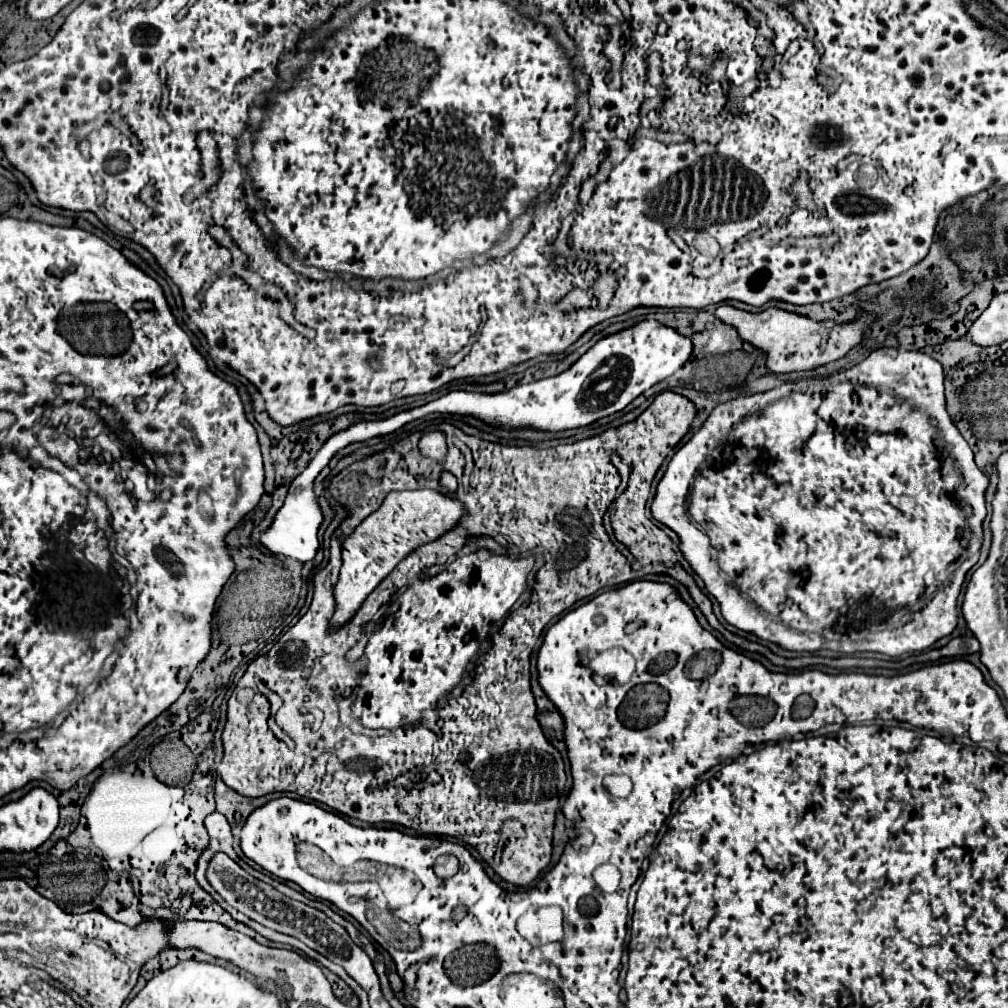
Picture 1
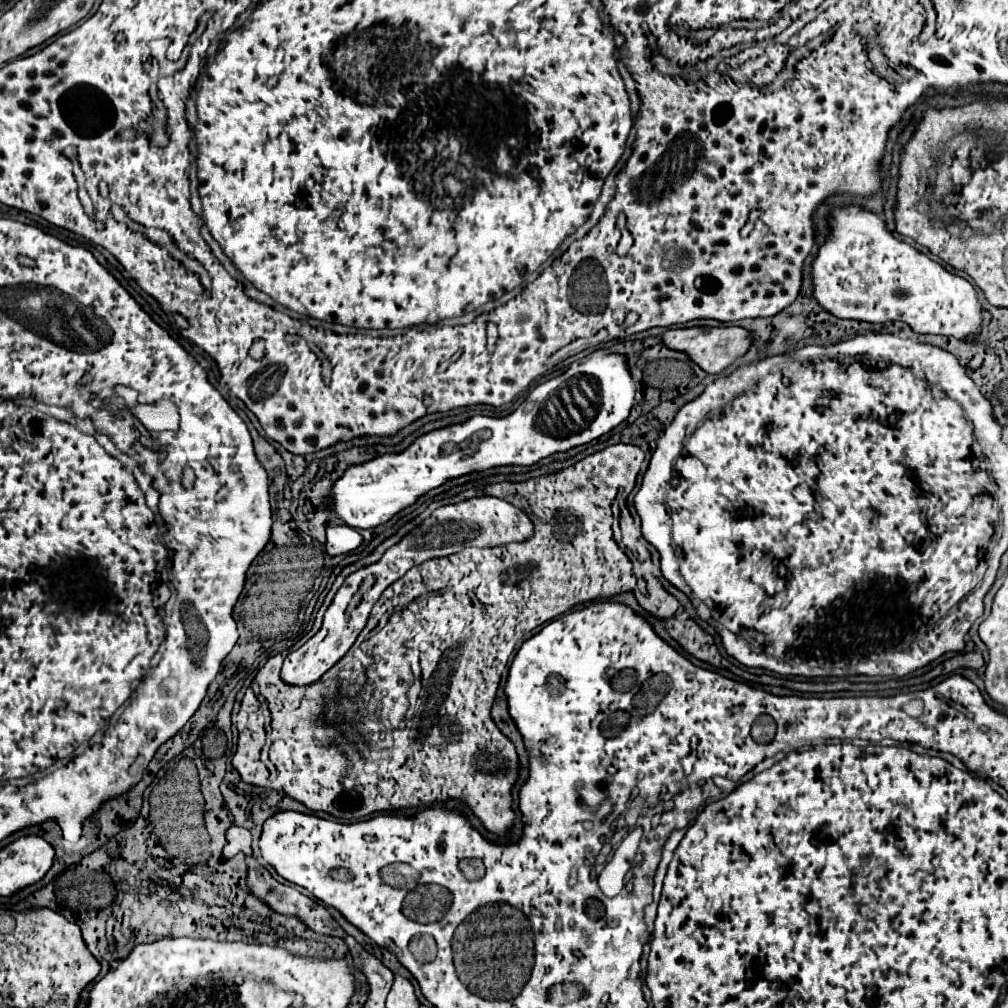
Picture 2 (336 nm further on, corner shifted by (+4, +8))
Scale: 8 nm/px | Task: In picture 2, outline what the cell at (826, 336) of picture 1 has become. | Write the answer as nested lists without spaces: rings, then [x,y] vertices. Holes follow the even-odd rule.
[[[729,325],[729,327],[683,327],[683,329],[669,329],[663,333],[663,341],[667,347],[677,349],[677,351],[685,351],[689,353],[689,357],[703,367],[707,373],[721,373],[723,369],[727,369],[733,361],[737,361],[739,357],[743,357],[751,343],[753,343],[753,333],[737,327],[737,325]]]

